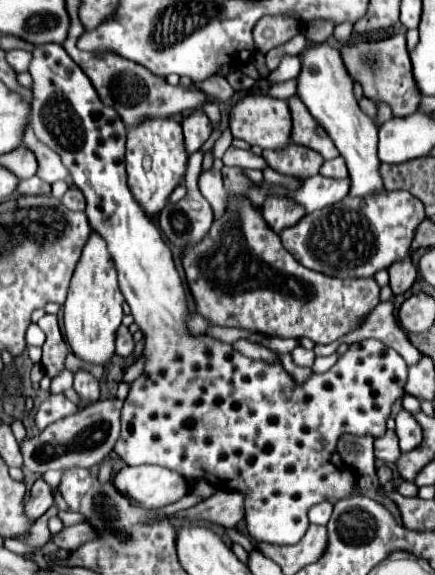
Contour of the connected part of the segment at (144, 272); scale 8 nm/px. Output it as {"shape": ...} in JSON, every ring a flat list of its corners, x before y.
{"shape":[[56,43,34,47,28,71,32,75,32,131,62,157,74,185,84,193,90,227,108,243,118,271,120,291,146,337,146,367,132,383,124,401,122,433,114,451,126,465,152,463,174,469,188,481,204,479,218,489,242,491,246,495,246,529,252,541,294,545,308,529,306,513,314,503,342,499,354,493,354,473,336,453,336,441,340,433,384,435,390,407,404,395,408,369,404,359,384,343,366,339,350,345,330,371,322,375,314,373,310,381,296,385,280,365,248,359,232,345,214,341,206,335,190,337,186,333,186,295,174,267,172,251,126,183,126,127,120,115,102,103,84,71]]}

